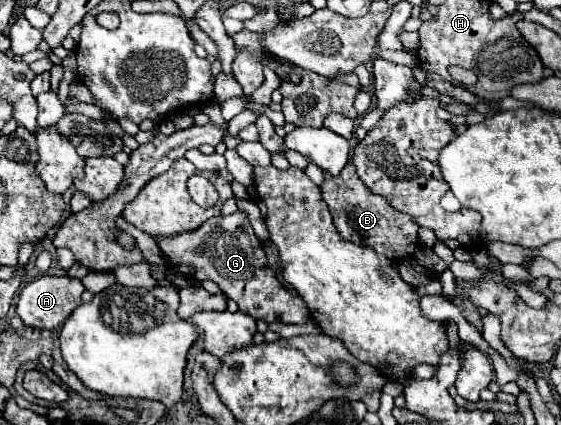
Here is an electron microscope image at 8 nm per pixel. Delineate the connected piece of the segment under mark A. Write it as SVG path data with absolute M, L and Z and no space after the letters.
M41 276L29 284L19 294L17 302L17 316L33 328L41 330L53 330L59 324L65 322L65 318L81 304L81 294L83 294L83 284L79 278L69 278L69 276Z

